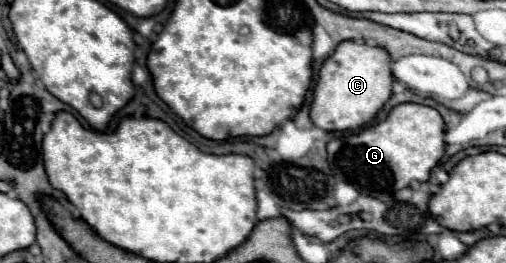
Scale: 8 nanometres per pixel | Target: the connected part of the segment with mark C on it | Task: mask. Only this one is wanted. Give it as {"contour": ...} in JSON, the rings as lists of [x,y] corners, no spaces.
{"contour":[[[342,41],[320,69],[310,107],[312,123],[324,131],[350,131],[368,125],[392,95],[394,77],[390,63],[392,59],[382,47]]]}

